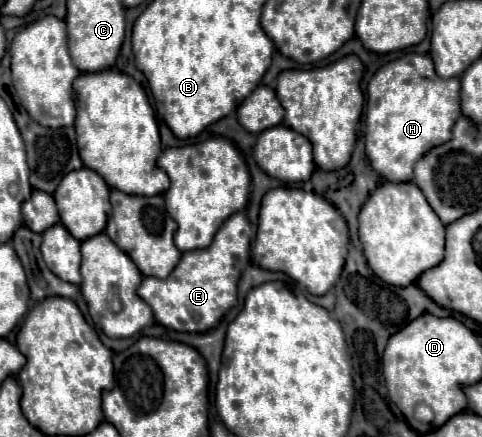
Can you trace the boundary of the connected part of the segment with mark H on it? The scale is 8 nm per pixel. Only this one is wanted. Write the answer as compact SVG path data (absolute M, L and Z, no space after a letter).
M406 54L394 62L388 62L368 82L366 156L372 168L388 182L410 182L414 178L414 164L432 148L442 146L452 138L452 126L460 116L460 80L440 80L428 54Z

